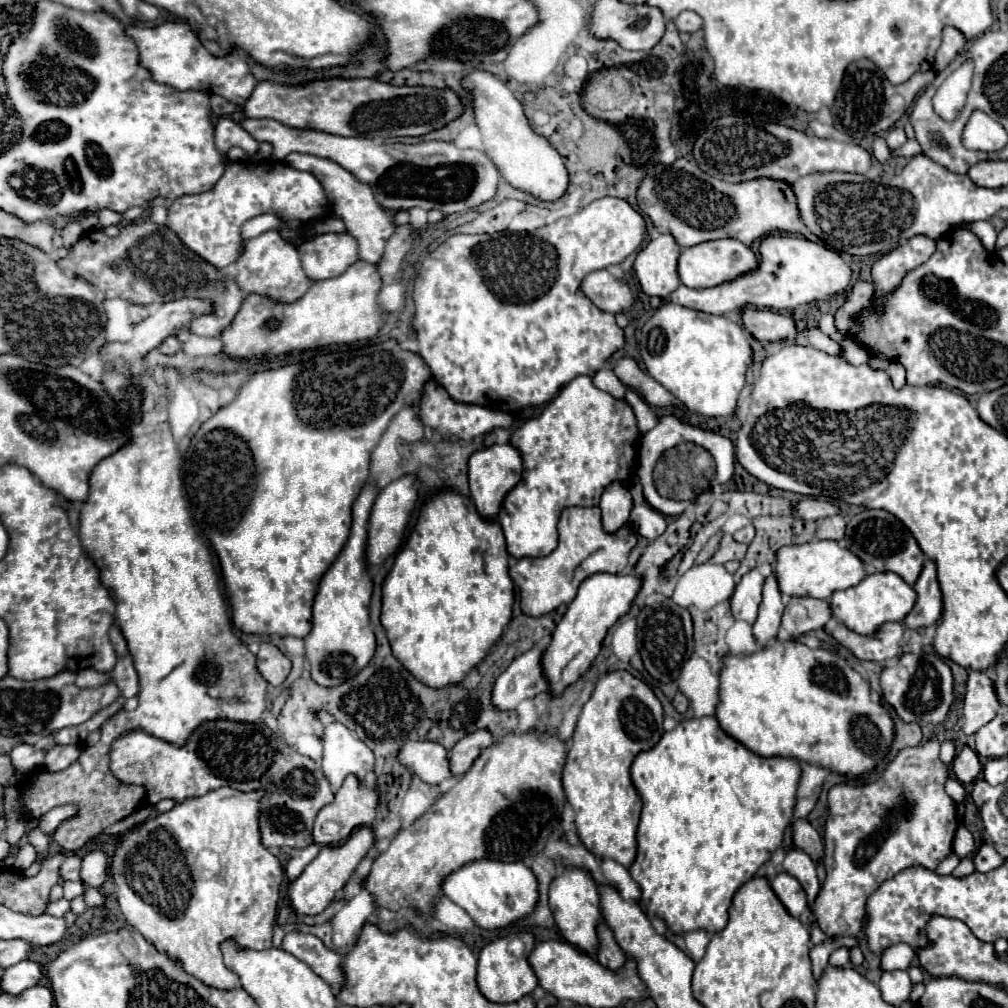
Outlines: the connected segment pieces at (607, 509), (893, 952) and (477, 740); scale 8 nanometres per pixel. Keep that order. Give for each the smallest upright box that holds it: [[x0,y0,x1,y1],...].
[[600,481,632,533],[880,943,914,971],[450,729,492,777]]

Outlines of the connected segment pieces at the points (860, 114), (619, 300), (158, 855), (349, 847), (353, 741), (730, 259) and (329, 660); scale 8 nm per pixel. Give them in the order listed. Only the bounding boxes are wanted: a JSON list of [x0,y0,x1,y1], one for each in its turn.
[[830,59,936,141],[580,269,632,313],[112,787,284,991],[288,825,374,915],[320,713,374,789],[678,239,758,289],[304,485,376,687]]

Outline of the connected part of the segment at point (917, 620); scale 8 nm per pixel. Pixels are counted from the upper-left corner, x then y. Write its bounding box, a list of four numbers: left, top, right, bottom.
[902,559,942,629]

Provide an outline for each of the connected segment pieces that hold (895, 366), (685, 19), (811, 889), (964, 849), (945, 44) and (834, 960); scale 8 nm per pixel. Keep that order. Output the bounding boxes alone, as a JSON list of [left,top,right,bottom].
[[886,361,906,389],[674,11,702,33],[782,849,820,903],[952,825,976,857],[934,27,966,71],[828,947,850,967]]

